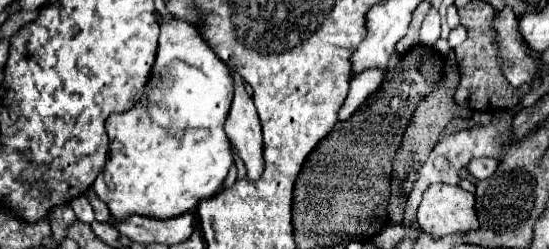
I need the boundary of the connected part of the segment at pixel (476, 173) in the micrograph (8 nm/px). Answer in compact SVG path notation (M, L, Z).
M475 158L467 166L467 170L471 172L471 176L477 178L477 180L489 178L497 168L499 168L499 162L493 160L493 158Z

